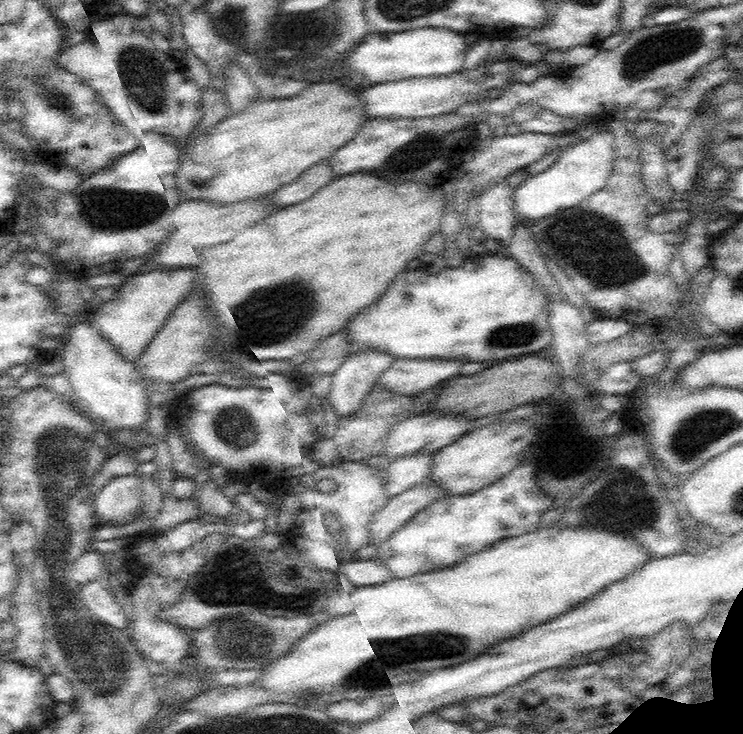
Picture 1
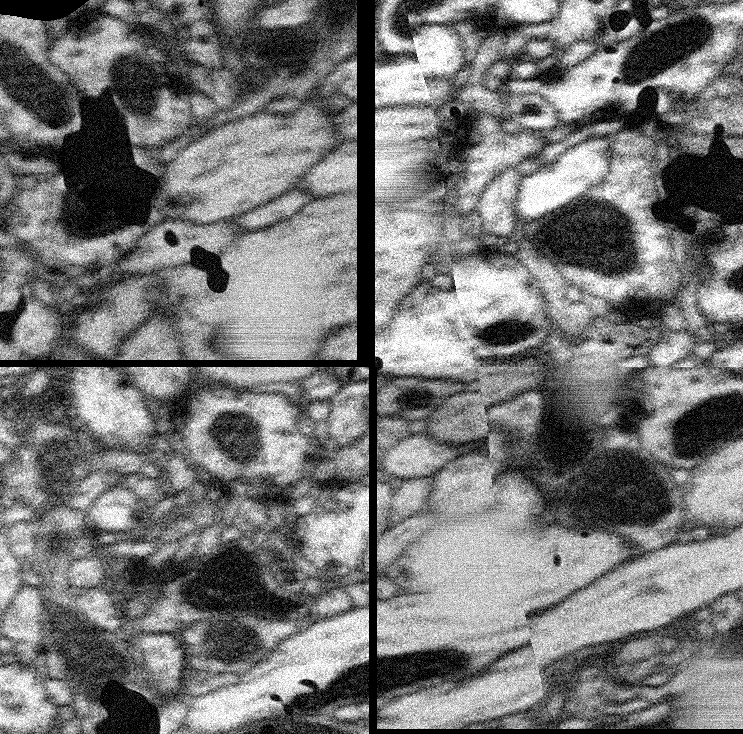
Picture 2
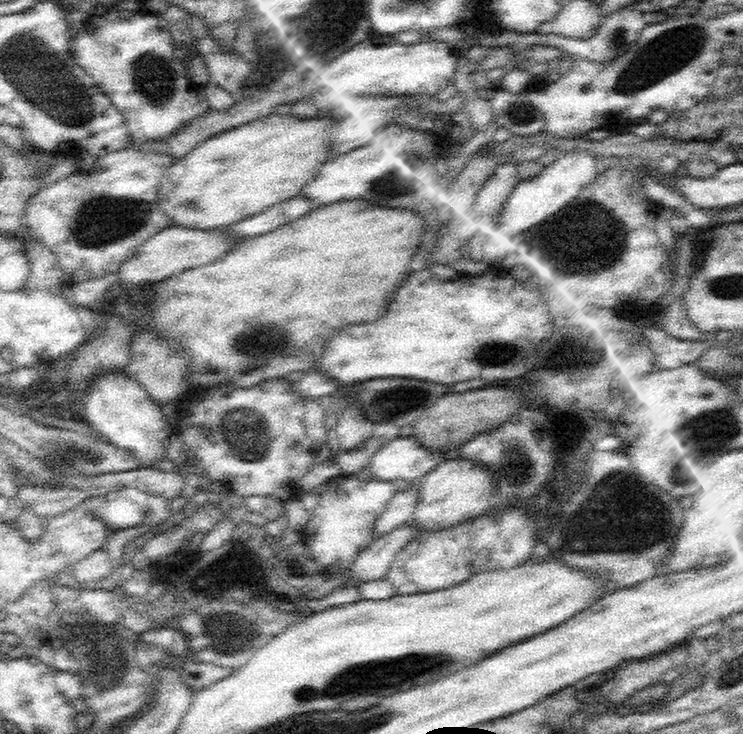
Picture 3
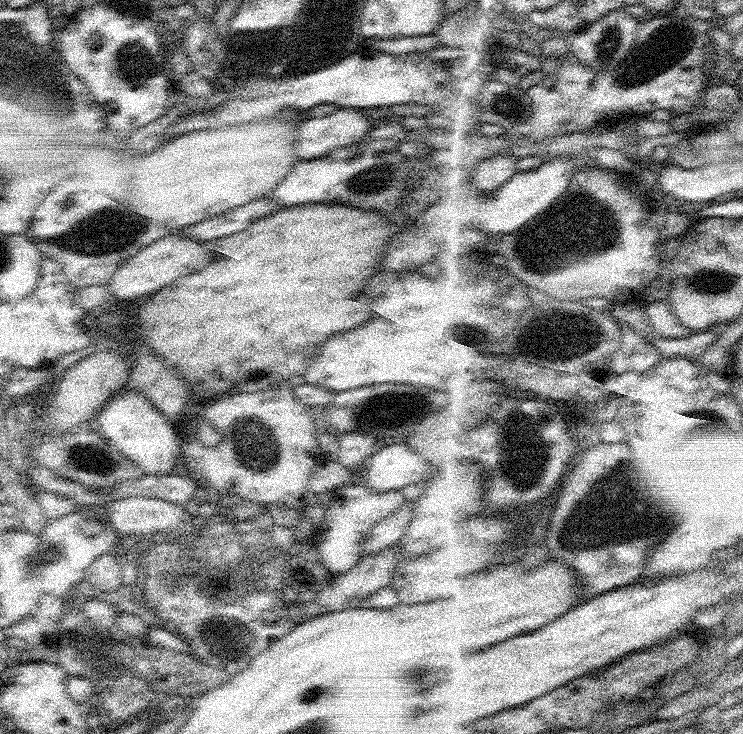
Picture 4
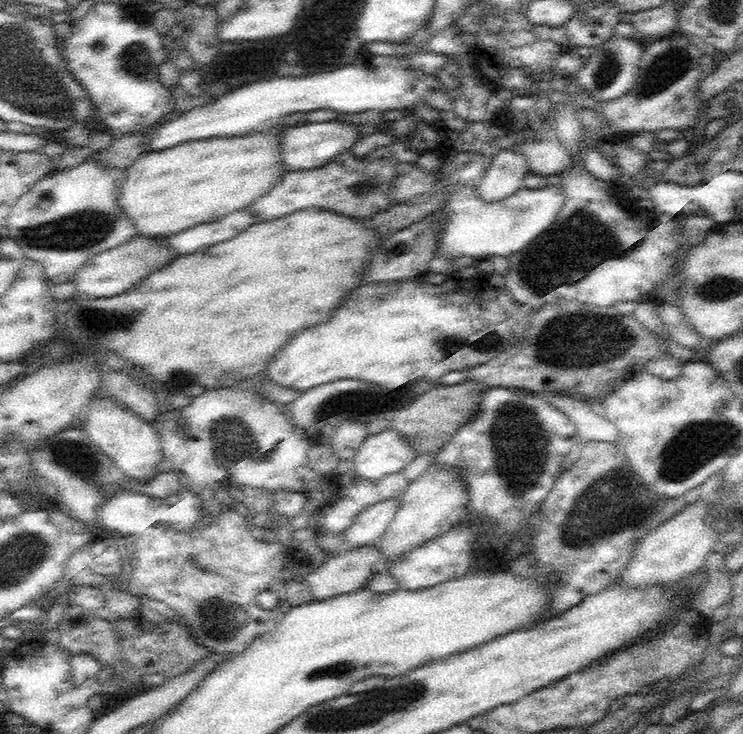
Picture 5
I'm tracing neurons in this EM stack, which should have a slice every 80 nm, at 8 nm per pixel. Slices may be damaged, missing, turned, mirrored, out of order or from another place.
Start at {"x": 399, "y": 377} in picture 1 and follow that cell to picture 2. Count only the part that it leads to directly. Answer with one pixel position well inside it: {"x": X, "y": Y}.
{"x": 415, "y": 399}

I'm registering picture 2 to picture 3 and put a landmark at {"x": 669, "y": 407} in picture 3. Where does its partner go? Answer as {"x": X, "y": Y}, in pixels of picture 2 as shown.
{"x": 679, "y": 393}

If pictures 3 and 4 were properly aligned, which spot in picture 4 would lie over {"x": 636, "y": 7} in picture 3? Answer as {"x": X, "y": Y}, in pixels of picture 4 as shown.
{"x": 630, "y": 1}

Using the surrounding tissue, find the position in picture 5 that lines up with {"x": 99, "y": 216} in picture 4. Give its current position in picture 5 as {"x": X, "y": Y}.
{"x": 76, "y": 211}

